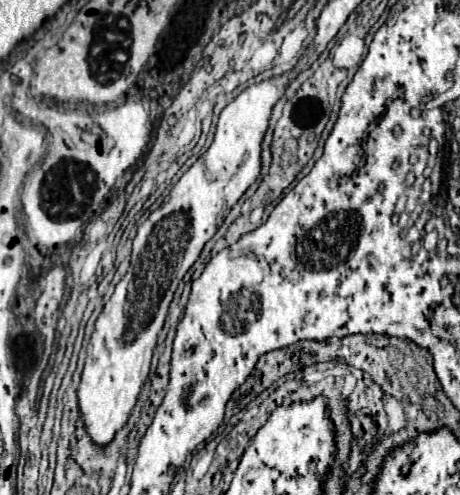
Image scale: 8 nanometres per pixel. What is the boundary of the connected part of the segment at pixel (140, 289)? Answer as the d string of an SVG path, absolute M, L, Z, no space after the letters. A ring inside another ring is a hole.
M270 78L242 90L220 112L216 136L206 154L182 174L164 204L138 226L130 270L118 282L110 302L96 320L78 390L86 430L98 446L108 444L128 422L140 386L148 376L156 338L180 280L198 260L204 244L218 232L232 206L260 176L262 140L268 130L272 106L284 96L284 90L286 84L280 78Z

